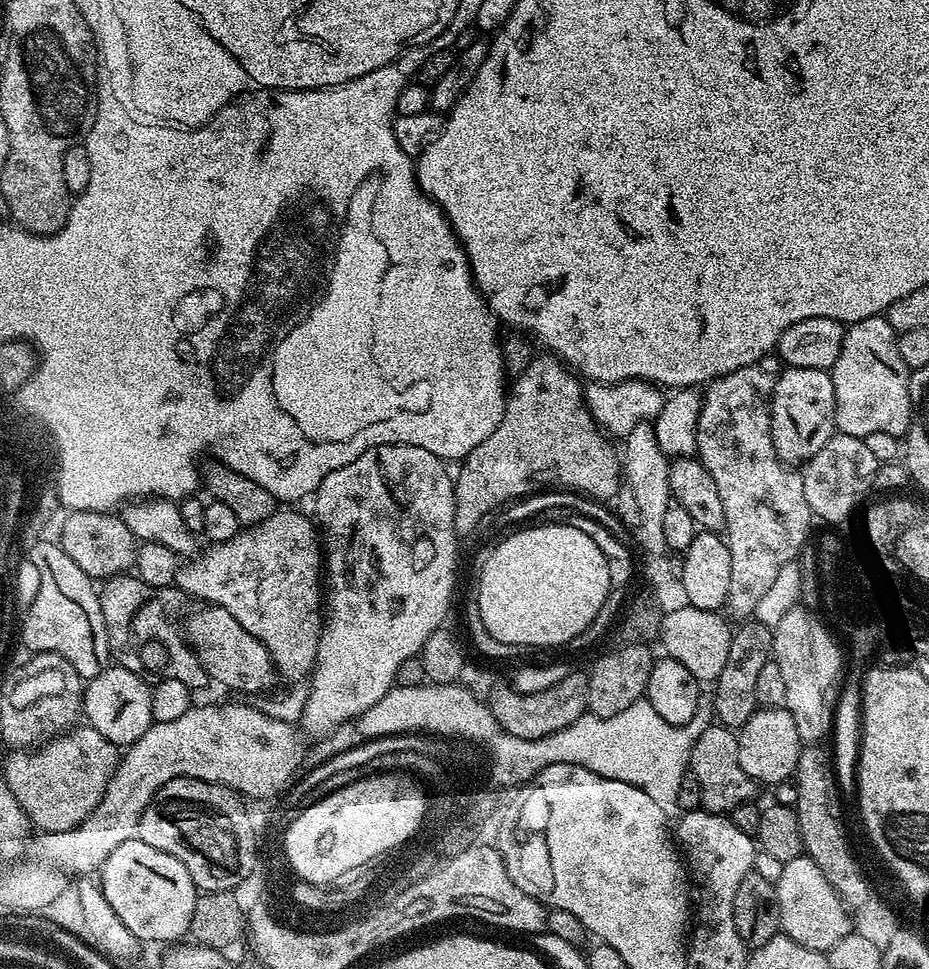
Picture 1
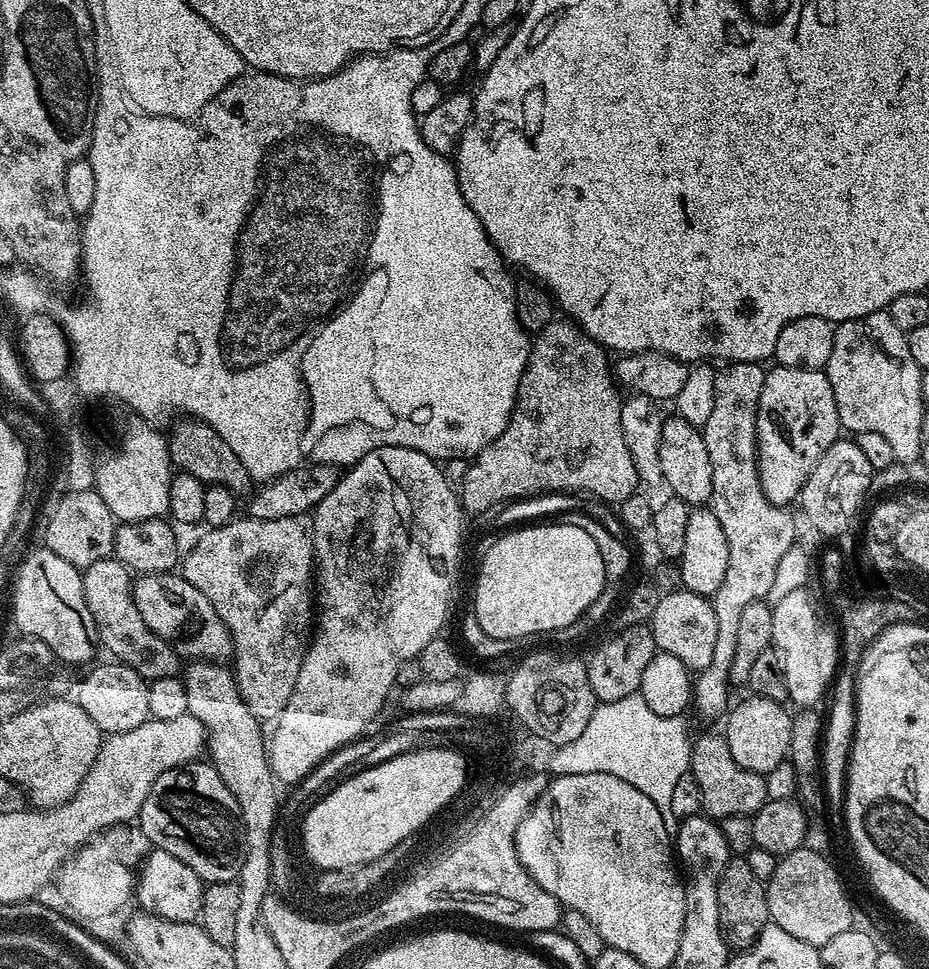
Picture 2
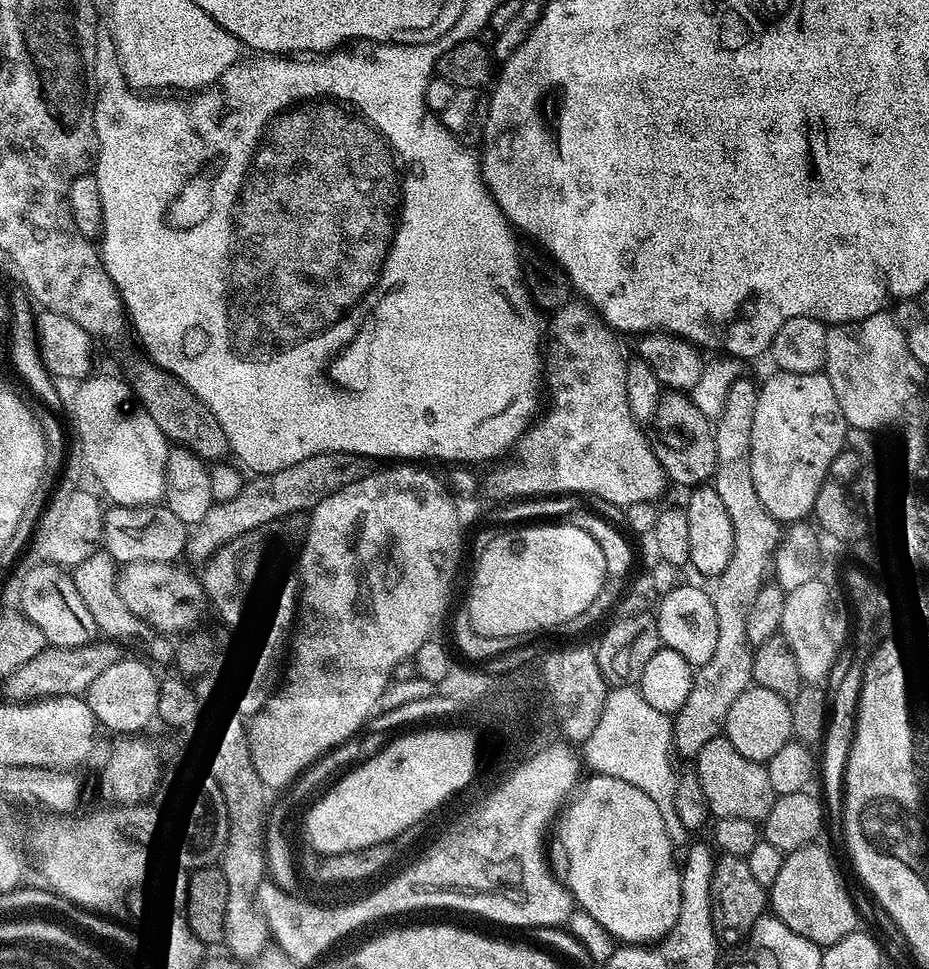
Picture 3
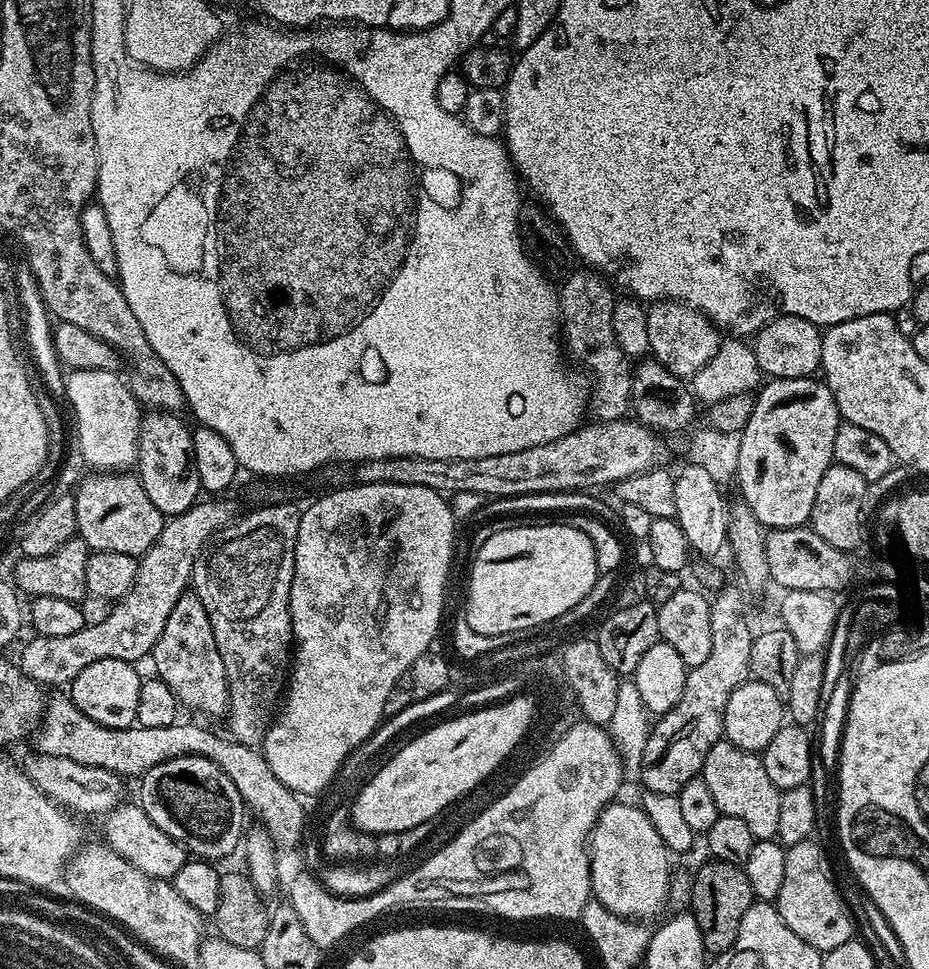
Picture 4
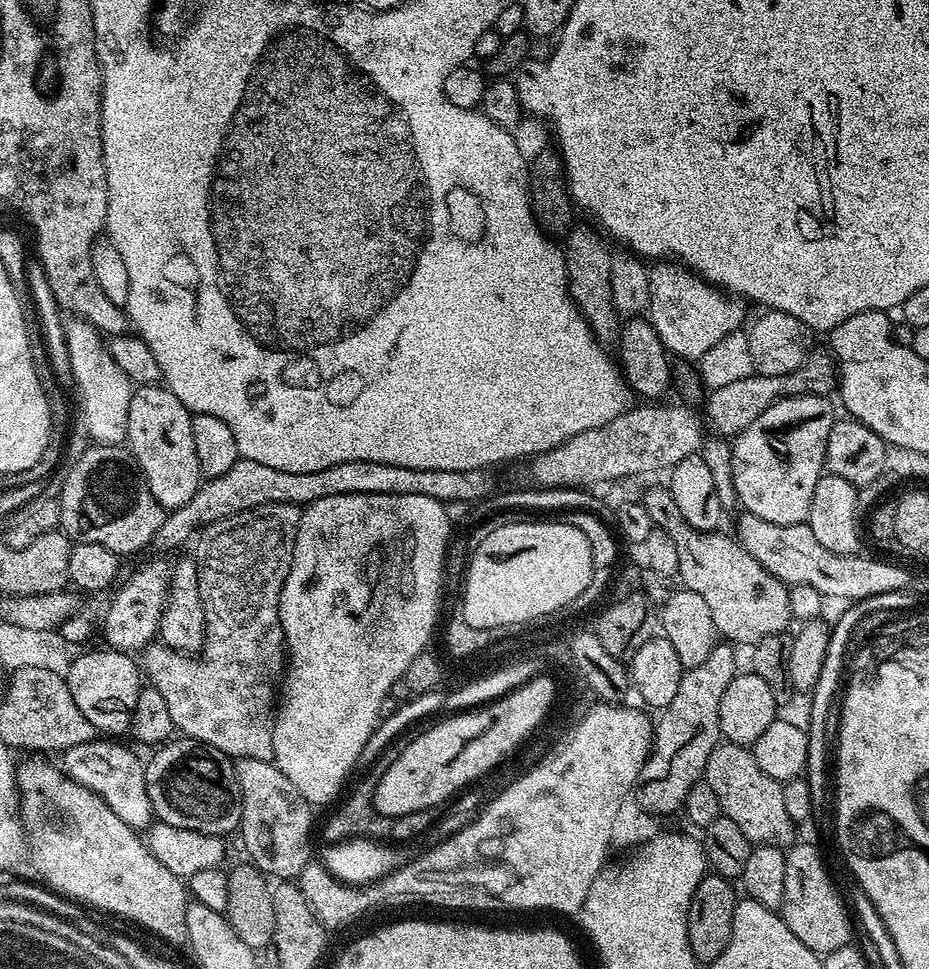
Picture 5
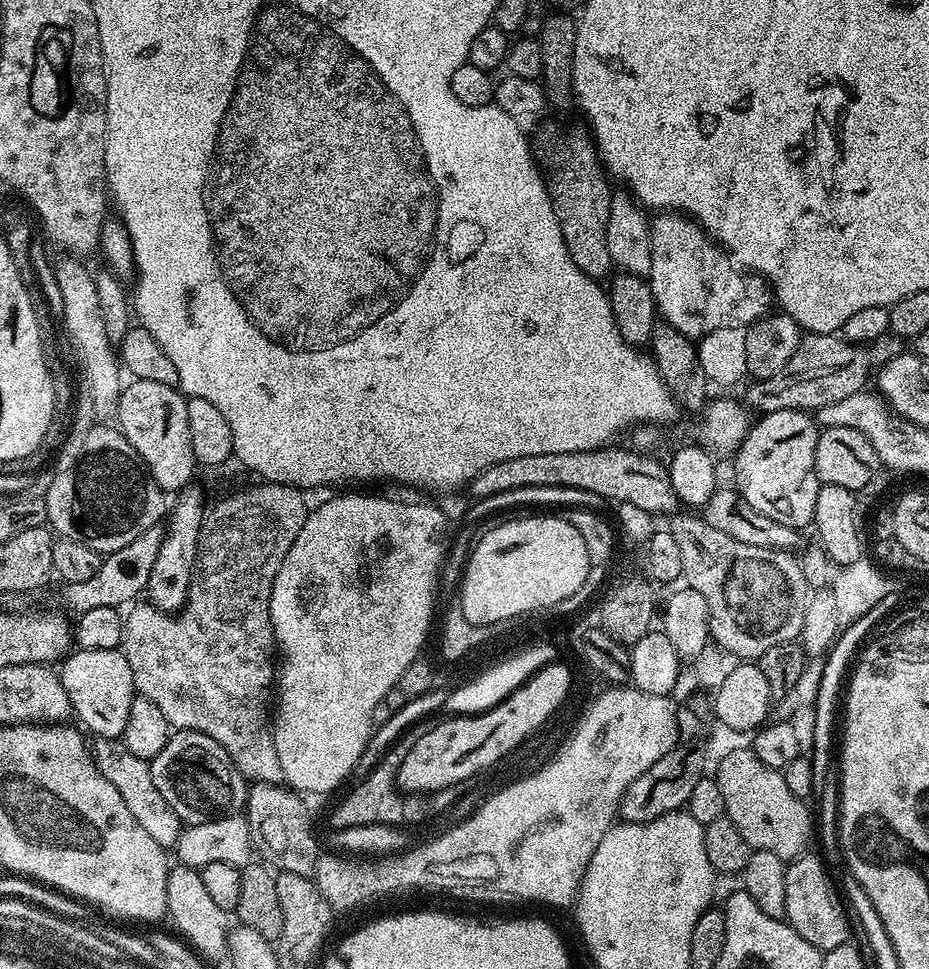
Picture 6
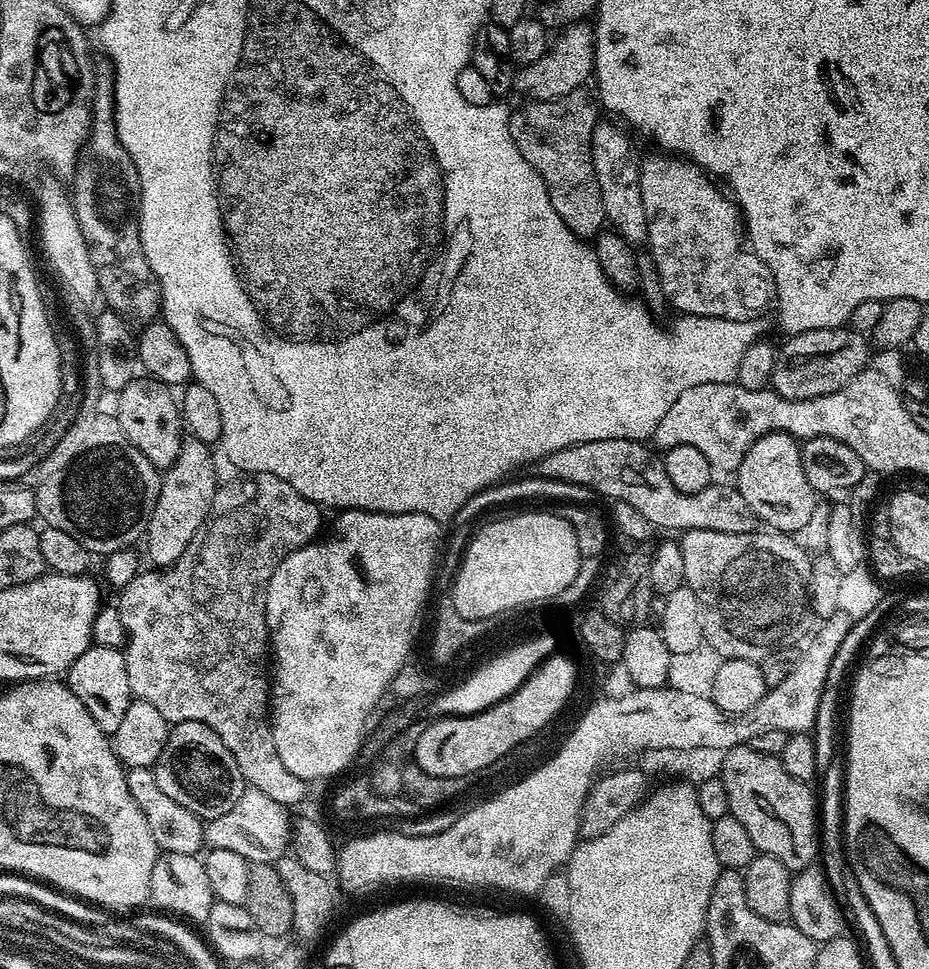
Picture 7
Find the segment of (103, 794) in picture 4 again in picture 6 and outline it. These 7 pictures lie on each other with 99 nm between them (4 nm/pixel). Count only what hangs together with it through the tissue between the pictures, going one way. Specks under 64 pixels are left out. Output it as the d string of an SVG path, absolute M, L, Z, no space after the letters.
M120 738L93 739L90 751L98 770L106 778L106 782L112 783L114 790L118 790L118 794L122 794L122 802L126 802L126 810L130 810L130 814L134 814L134 822L138 822L138 826L142 826L142 830L146 830L146 834L150 834L150 838L154 838L154 842L158 842L158 846L162 846L166 850L175 849L182 831L182 821L178 818L178 814L174 814L174 810L166 802L166 798L162 798L162 794L158 794L152 781L151 763L138 758L133 752L128 752L123 739Z

